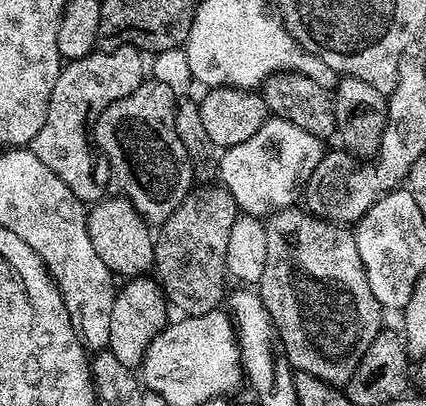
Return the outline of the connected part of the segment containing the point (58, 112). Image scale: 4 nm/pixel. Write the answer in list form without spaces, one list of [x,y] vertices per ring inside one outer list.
[[[118,47],[114,51],[98,49],[79,59],[69,60],[56,77],[52,97],[46,106],[44,125],[40,125],[40,131],[28,145],[29,152],[64,183],[75,200],[82,202],[83,199],[86,205],[101,200],[104,195],[103,168],[92,146],[92,124],[105,107],[112,105],[112,101],[128,97],[128,93],[144,82],[142,59],[143,52],[135,47]]]

